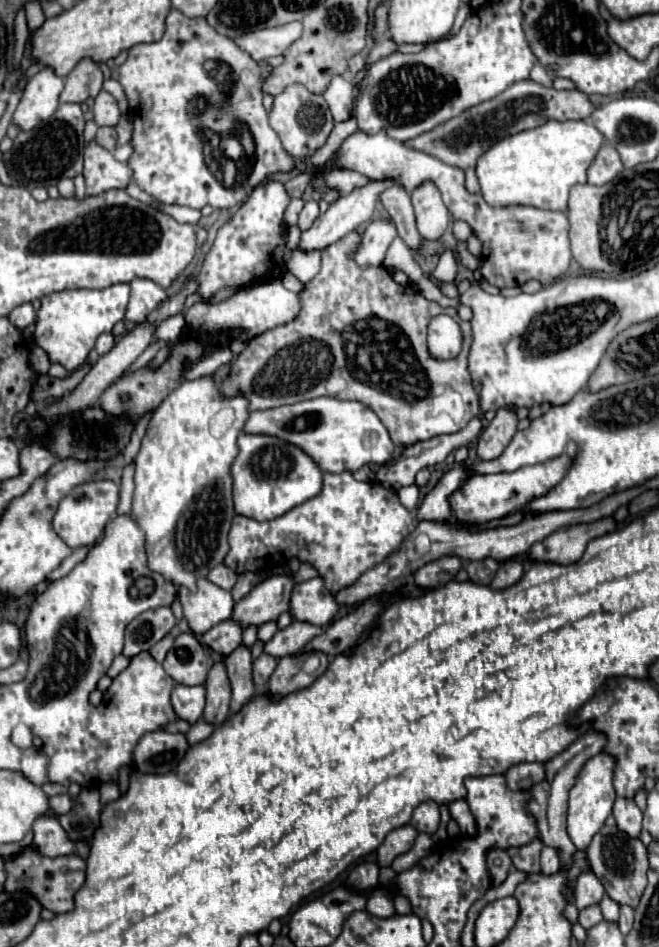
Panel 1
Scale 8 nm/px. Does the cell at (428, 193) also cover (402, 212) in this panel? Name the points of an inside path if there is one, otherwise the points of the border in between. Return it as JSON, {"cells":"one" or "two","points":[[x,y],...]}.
{"cells":"two","points":[[411,193],[411,203],[415,214],[416,228],[418,229],[418,232],[420,233],[420,236],[422,236],[423,239]]}

